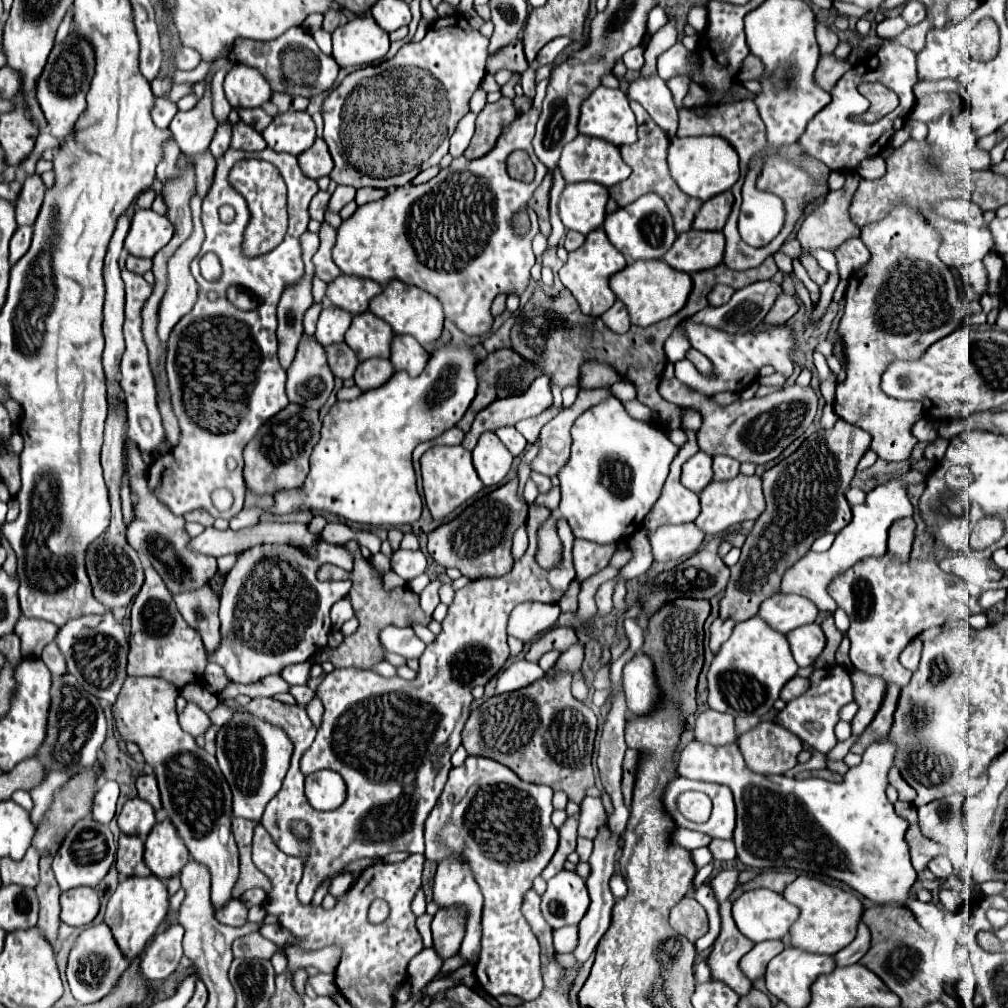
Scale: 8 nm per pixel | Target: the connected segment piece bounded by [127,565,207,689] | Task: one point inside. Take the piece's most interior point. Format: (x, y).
(162, 645)

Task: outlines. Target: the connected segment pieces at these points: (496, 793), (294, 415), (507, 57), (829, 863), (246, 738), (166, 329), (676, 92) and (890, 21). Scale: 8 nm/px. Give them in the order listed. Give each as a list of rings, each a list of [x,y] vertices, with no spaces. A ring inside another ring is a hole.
[[[469,755],[461,767],[449,771],[445,789],[425,823],[425,857],[429,861],[441,861],[445,855],[461,853],[471,863],[475,879],[485,897],[483,905],[483,951],[481,961],[475,967],[477,981],[493,995],[517,995],[523,1001],[533,1001],[543,989],[541,963],[539,963],[539,941],[533,935],[529,923],[521,913],[523,893],[533,885],[533,879],[547,867],[553,853],[557,851],[557,829],[551,823],[553,791],[547,785],[533,785],[521,781],[509,767],[487,759]]]
[[[289,403],[283,411],[279,411],[279,415],[273,415],[267,423],[263,423],[255,439],[251,439],[251,443],[247,443],[247,447],[243,449],[247,487],[259,495],[275,495],[281,489],[293,489],[303,485],[309,473],[309,455],[321,437],[319,431],[319,411],[311,411],[309,407]]]
[[[521,39],[511,41],[509,45],[505,45],[503,49],[499,49],[495,55],[491,55],[487,59],[487,73],[495,73],[499,69],[509,69],[509,71],[517,71],[523,73],[527,69],[527,59],[523,53],[523,43]]]
[[[697,739],[689,741],[677,761],[677,773],[687,779],[695,781],[711,781],[719,785],[727,785],[733,791],[735,805],[737,805],[737,827],[735,827],[735,849],[737,859],[743,865],[769,869],[769,867],[791,867],[813,875],[827,875],[837,881],[847,883],[867,899],[879,905],[891,905],[899,903],[909,907],[909,911],[915,915],[919,925],[927,931],[935,931],[943,923],[943,911],[935,907],[933,903],[921,903],[917,897],[911,897],[911,887],[917,881],[917,871],[911,865],[909,849],[905,843],[905,831],[909,823],[899,817],[889,803],[885,795],[887,787],[887,773],[893,765],[895,745],[885,739],[883,743],[873,743],[863,753],[863,763],[857,767],[851,767],[845,775],[843,783],[831,783],[825,779],[809,777],[803,781],[797,781],[787,775],[757,775],[753,773],[737,747],[737,743],[729,743],[723,747],[715,747],[709,743],[699,743]]]
[[[235,713],[233,719],[217,733],[217,761],[233,791],[233,815],[245,819],[261,819],[269,799],[281,789],[289,769],[293,747],[289,737],[271,723],[253,715]]]
[[[195,193],[191,197],[191,219],[193,219],[193,233],[189,235],[187,241],[183,241],[179,245],[179,249],[175,251],[175,255],[171,255],[171,261],[167,261],[167,291],[159,303],[159,323],[157,323],[157,335],[161,339],[161,343],[165,345],[169,339],[171,329],[177,325],[177,321],[187,315],[191,311],[191,307],[197,303],[197,295],[199,295],[199,285],[193,279],[191,271],[189,271],[189,263],[193,261],[193,257],[199,253],[201,243],[203,243],[203,225],[201,225],[201,197]]]
[[[685,73],[685,75],[677,75],[677,77],[673,77],[673,79],[669,79],[667,81],[667,87],[671,89],[671,93],[673,93],[673,97],[675,97],[675,105],[677,105],[677,109],[681,109],[683,107],[683,97],[687,95],[687,91],[689,91],[689,83],[691,83],[693,79],[691,79],[691,75],[689,73]]]
[[[887,17],[883,19],[881,23],[877,23],[875,31],[881,39],[889,39],[889,37],[895,37],[899,35],[903,29],[907,29],[907,23],[901,19],[901,17]]]

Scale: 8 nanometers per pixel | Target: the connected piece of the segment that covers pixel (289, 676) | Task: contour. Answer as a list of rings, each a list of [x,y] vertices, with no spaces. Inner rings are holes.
[[[297,663],[297,665],[289,665],[283,669],[281,677],[289,683],[289,685],[305,685],[309,679],[309,671],[311,671],[311,663]]]

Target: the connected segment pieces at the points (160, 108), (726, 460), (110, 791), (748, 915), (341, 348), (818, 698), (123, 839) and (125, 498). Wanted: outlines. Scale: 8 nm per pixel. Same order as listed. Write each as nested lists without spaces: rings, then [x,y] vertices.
[[[159,97],[159,99],[155,99],[155,105],[151,109],[151,119],[159,129],[165,129],[165,127],[169,127],[175,113],[177,113],[177,103]]]
[[[727,455],[713,457],[713,479],[715,481],[729,481],[737,475],[739,475],[739,461]]]
[[[103,781],[93,801],[93,819],[107,825],[115,817],[117,797],[119,797],[119,785],[115,781]]]
[[[751,889],[733,901],[733,919],[739,931],[753,943],[785,939],[797,917],[797,907],[771,889]]]
[[[335,343],[325,347],[327,351],[327,359],[329,359],[329,367],[333,371],[335,377],[339,379],[349,379],[353,377],[359,361],[355,357],[355,353],[351,351],[351,347],[347,347],[347,343]]]
[[[839,665],[813,671],[809,675],[809,681],[811,681],[809,689],[801,697],[789,701],[785,705],[785,709],[779,711],[779,715],[775,717],[775,723],[779,723],[781,727],[795,733],[803,743],[807,743],[815,751],[827,753],[837,745],[833,727],[839,721],[839,709],[853,701],[853,685],[851,685],[849,671],[839,667]]]
[[[121,833],[119,851],[117,851],[117,871],[121,877],[147,877],[151,875],[149,867],[143,861],[143,841],[133,835]]]
[[[128,484],[121,485],[120,497],[124,522],[128,525],[134,519],[134,501]]]

